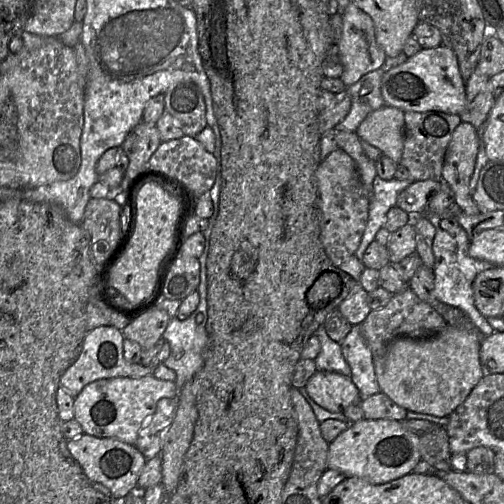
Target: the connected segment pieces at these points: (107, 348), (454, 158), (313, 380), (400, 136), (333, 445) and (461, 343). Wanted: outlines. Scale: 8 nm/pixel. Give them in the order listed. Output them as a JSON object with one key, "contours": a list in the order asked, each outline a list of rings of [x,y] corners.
{"contours":[[[[100,326],[86,333],[81,353],[73,365],[71,365],[61,376],[60,386],[75,398],[83,388],[100,379],[115,377],[141,378],[153,375],[154,368],[150,365],[144,366],[140,363],[129,363],[123,356],[122,331],[112,326]]],[[[462,121],[453,132],[442,169],[442,181],[450,186],[455,202],[469,216],[480,214],[469,188],[479,145],[477,129]]],[[[316,371],[306,384],[306,390],[312,399],[330,412],[343,412],[351,404],[361,401],[358,388],[350,377],[331,371]]],[[[384,105],[371,112],[359,125],[356,133],[398,165],[403,153],[404,131],[404,112]]],[[[363,418],[350,423],[348,429],[329,444],[327,468],[373,484],[384,484],[413,472],[421,460],[419,439],[419,435],[404,427],[403,421]]],[[[450,325],[427,338],[396,338],[383,356],[374,360],[381,392],[406,410],[449,416],[485,374],[480,362],[482,338],[477,329],[467,331]]]]}

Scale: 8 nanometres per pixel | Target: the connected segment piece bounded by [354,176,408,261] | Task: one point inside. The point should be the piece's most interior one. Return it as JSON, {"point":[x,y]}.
{"point":[384,193]}

